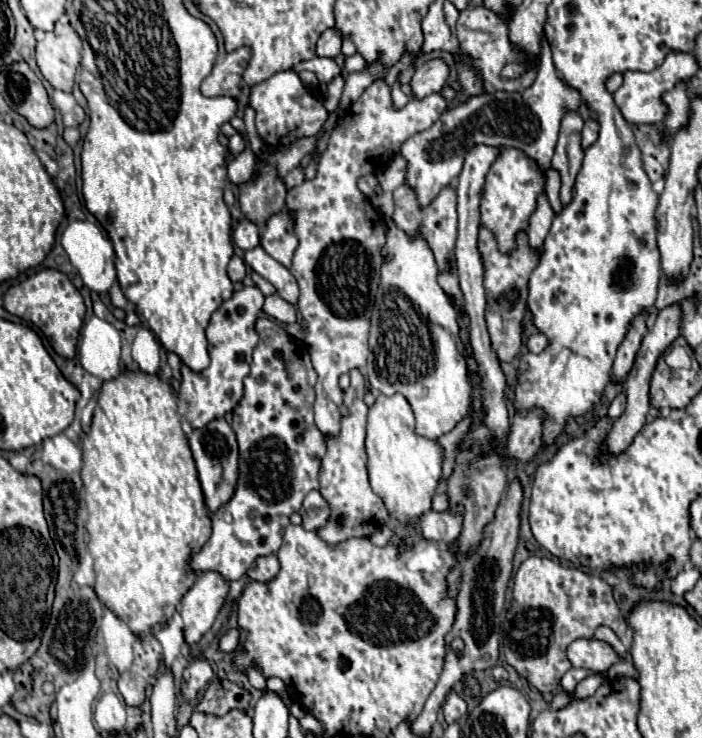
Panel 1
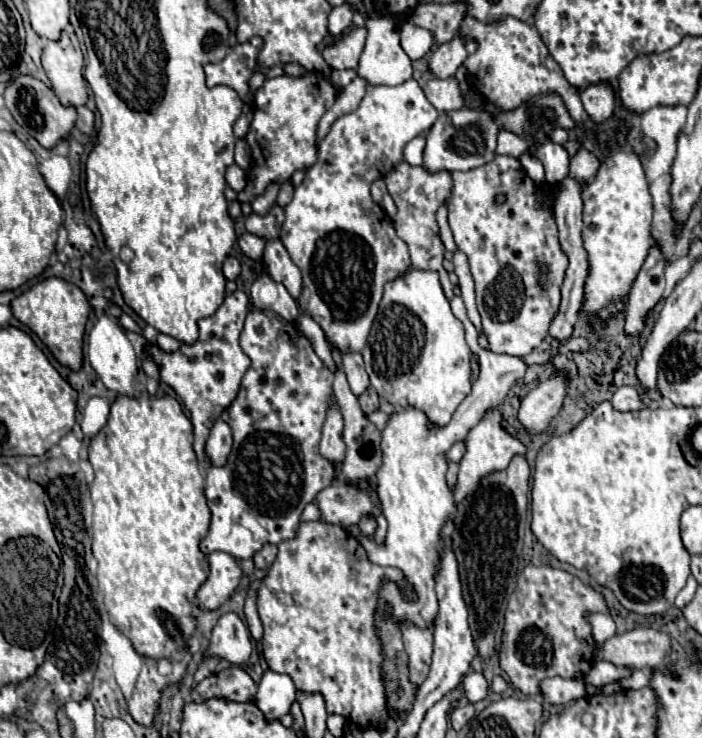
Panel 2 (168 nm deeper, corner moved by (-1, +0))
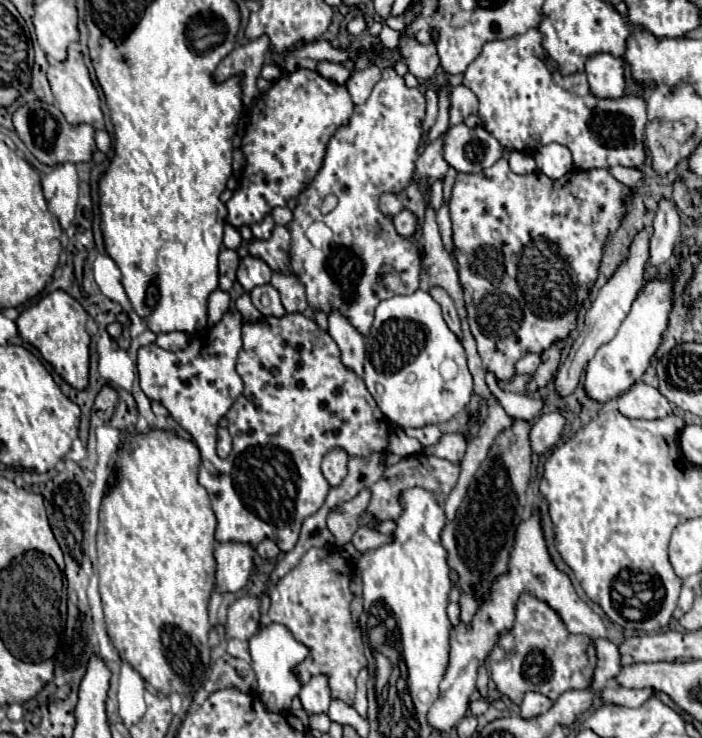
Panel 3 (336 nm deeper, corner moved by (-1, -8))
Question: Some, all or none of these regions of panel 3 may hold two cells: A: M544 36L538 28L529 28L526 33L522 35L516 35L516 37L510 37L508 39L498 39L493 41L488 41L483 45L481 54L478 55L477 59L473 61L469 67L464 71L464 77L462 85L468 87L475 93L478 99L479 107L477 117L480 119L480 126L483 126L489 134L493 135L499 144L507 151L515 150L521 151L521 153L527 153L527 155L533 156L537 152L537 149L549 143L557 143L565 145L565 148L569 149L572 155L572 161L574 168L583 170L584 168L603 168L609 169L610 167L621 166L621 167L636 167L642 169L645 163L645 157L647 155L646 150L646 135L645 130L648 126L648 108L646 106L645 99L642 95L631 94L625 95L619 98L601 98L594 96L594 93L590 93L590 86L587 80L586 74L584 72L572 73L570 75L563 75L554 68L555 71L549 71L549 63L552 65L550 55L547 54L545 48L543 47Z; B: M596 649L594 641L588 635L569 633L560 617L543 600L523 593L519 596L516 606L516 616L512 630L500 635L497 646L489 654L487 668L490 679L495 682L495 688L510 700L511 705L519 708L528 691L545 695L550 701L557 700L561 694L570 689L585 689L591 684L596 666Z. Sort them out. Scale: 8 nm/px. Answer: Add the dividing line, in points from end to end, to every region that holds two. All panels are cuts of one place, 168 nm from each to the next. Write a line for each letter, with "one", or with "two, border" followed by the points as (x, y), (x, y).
A: one
B: one

